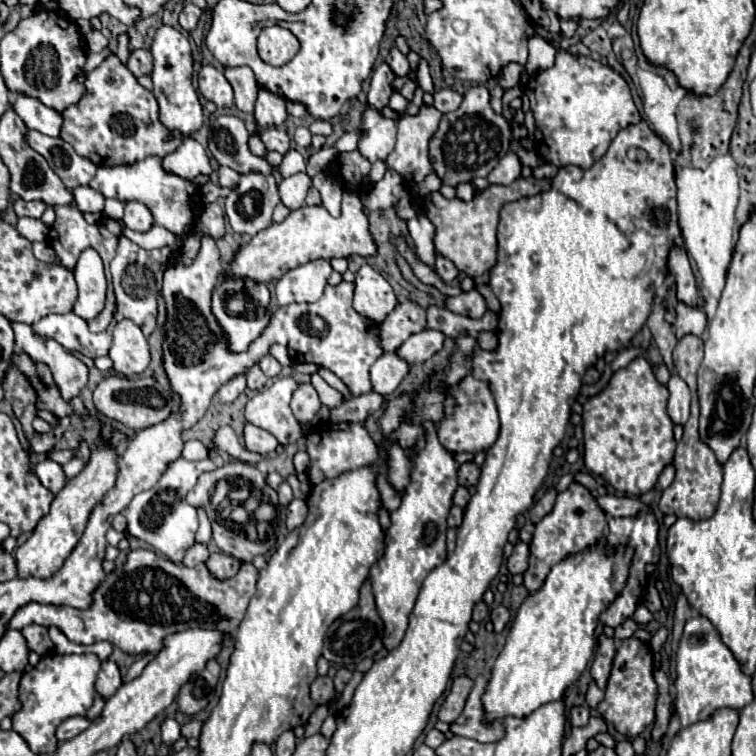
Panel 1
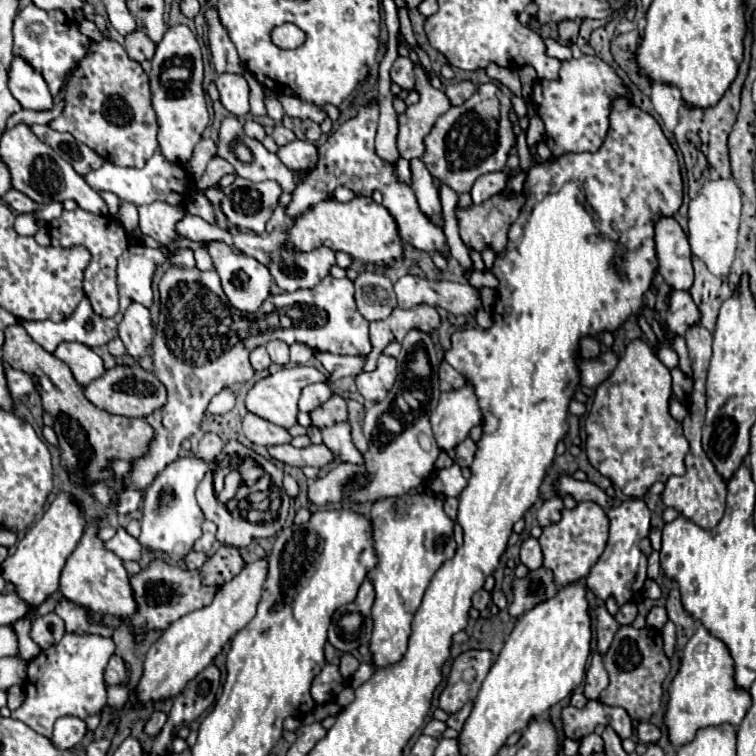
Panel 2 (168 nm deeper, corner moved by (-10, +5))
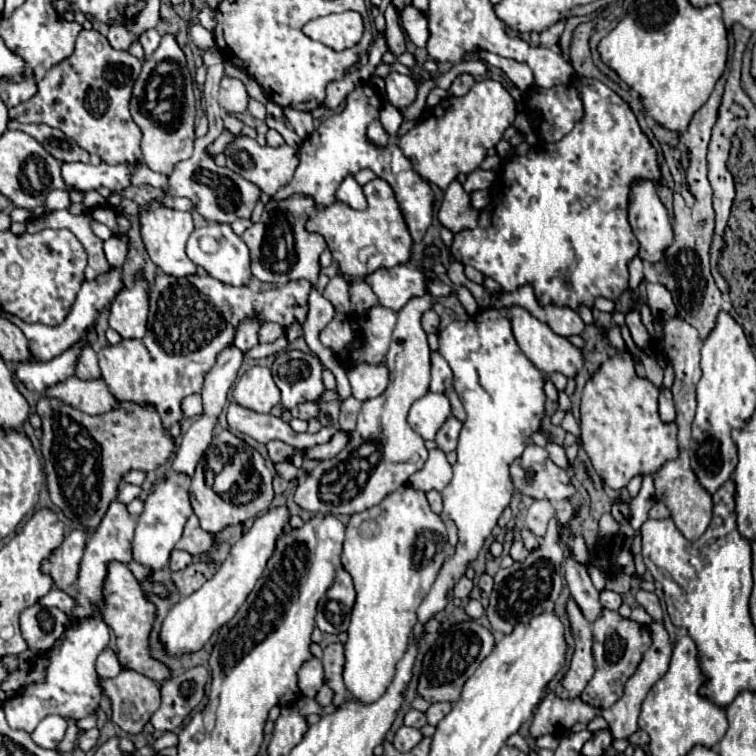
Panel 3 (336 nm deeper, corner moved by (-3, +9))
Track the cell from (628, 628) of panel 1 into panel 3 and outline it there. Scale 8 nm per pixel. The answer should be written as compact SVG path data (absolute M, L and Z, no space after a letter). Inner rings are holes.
M603 589L603 591L599 593L599 601L601 601L601 605L603 605L605 609L613 609L613 611L617 611L619 605L621 605L621 595L615 593L615 591Z

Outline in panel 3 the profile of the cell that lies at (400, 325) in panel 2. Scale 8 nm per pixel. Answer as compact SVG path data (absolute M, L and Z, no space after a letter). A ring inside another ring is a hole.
M433 309L425 311L423 313L423 329L425 329L425 333L437 333L437 327L439 327L439 315Z

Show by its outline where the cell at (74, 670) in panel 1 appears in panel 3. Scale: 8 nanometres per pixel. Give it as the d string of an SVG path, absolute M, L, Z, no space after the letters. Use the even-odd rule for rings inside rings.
M95 617L93 621L85 621L85 625L79 625L77 629L67 629L59 641L51 647L51 661L45 675L45 681L41 685L29 685L11 699L3 703L3 711L7 715L7 721L11 729L21 729L31 733L41 719L47 715L59 715L63 719L83 719L97 711L99 701L103 697L101 687L97 685L97 671L95 671L95 659L97 655L107 647L109 643L109 627Z

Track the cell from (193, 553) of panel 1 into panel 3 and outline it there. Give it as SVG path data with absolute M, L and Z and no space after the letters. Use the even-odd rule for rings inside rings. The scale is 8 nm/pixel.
M173 551L171 559L169 559L169 569L171 571L179 571L179 569L185 569L189 563L191 563L191 555L189 553L185 553L185 551Z

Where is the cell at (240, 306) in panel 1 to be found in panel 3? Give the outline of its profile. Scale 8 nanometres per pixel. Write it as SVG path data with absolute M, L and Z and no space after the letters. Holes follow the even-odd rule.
M207 223L205 227L195 229L187 241L187 255L195 265L203 267L213 279L225 285L235 285L235 287L249 285L251 279L249 249L227 223Z

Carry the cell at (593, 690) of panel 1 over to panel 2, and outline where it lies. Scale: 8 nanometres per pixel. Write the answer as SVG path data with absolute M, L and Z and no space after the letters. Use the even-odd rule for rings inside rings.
M598 653L592 655L590 667L586 671L586 685L584 685L584 695L586 699L598 699L600 693L608 687L608 673L602 665L602 657Z

